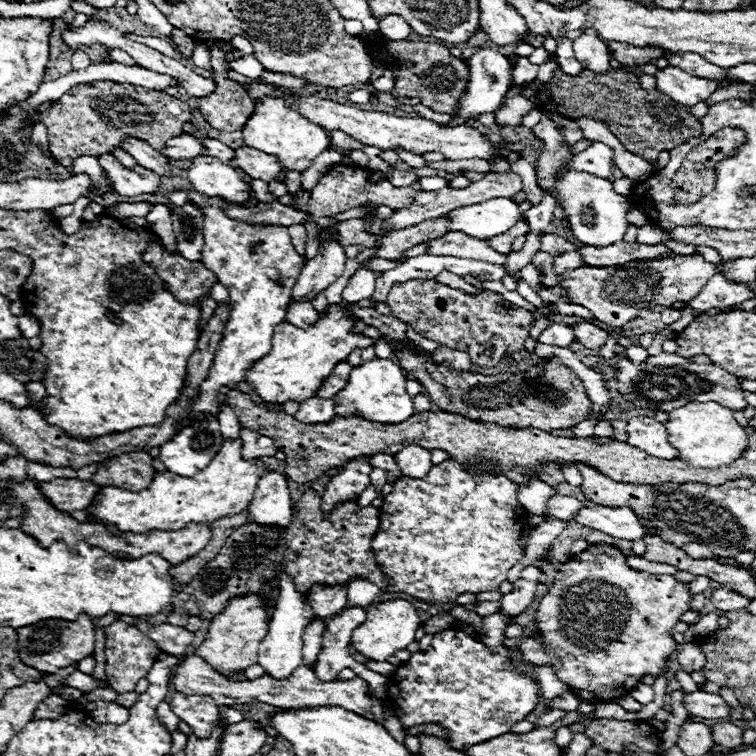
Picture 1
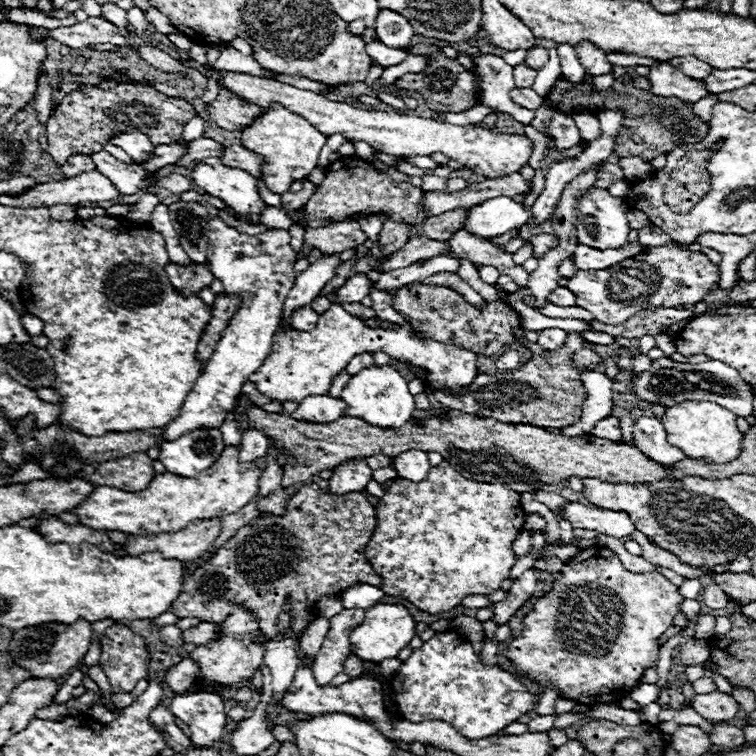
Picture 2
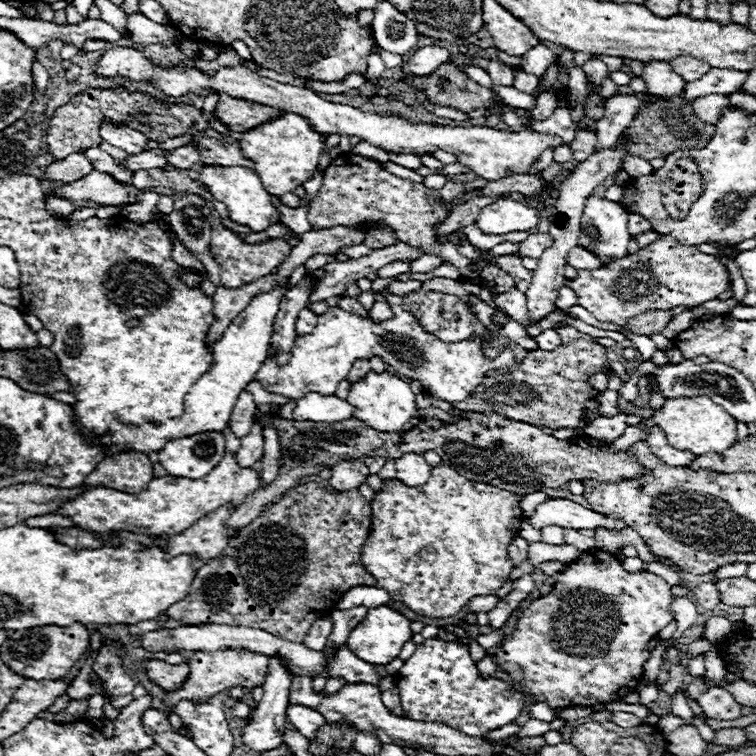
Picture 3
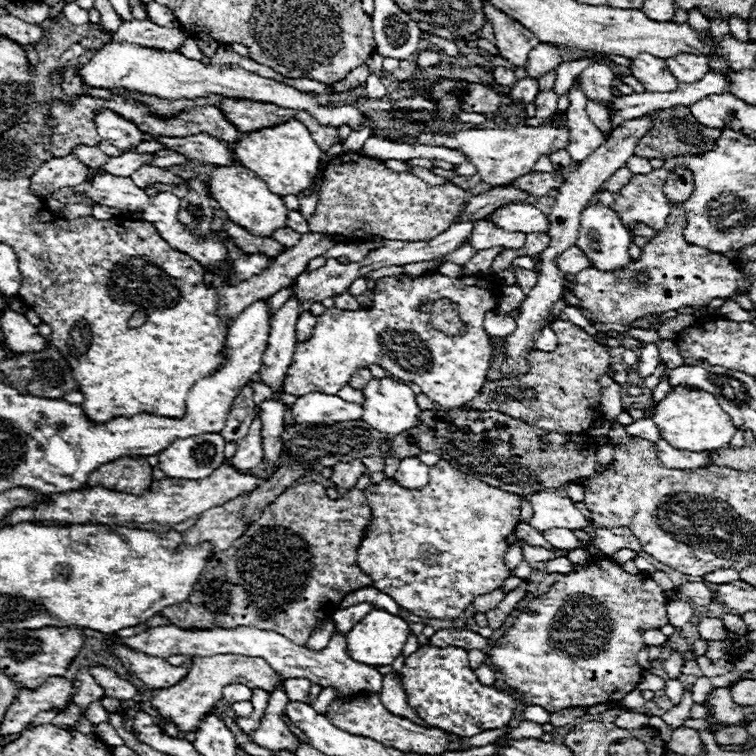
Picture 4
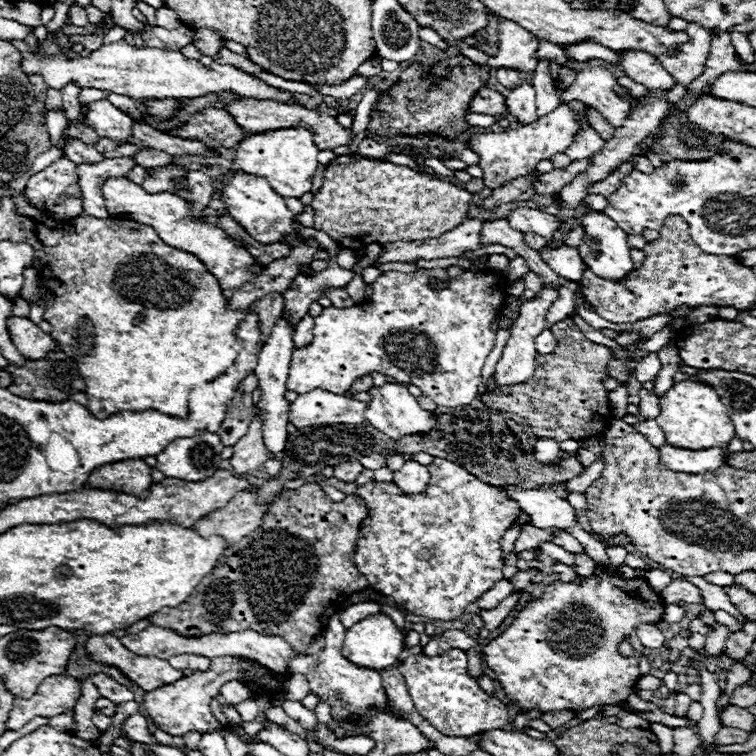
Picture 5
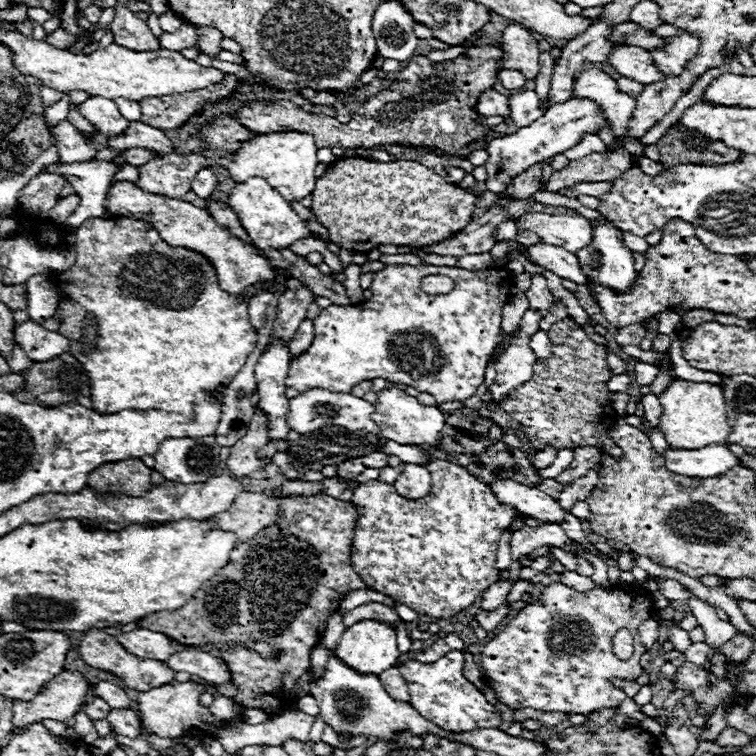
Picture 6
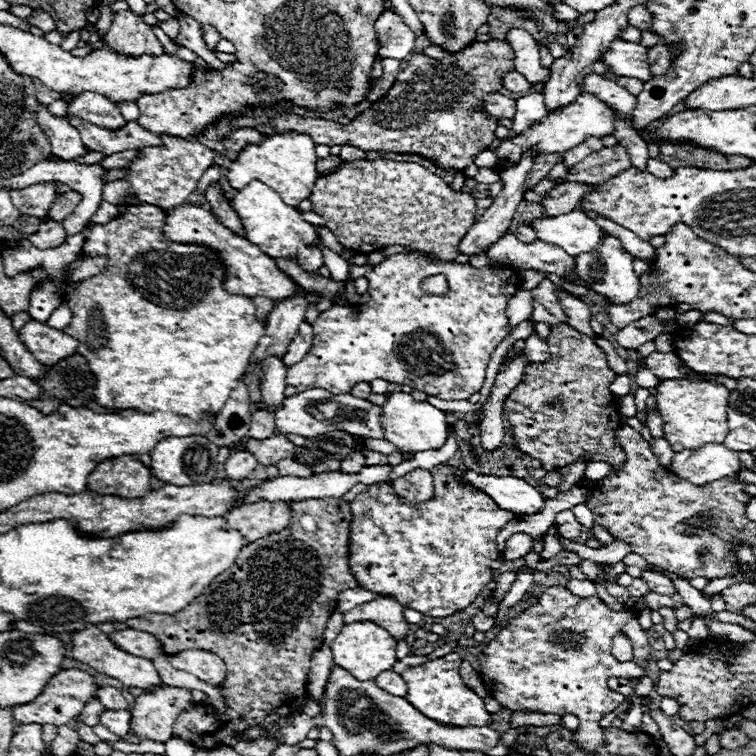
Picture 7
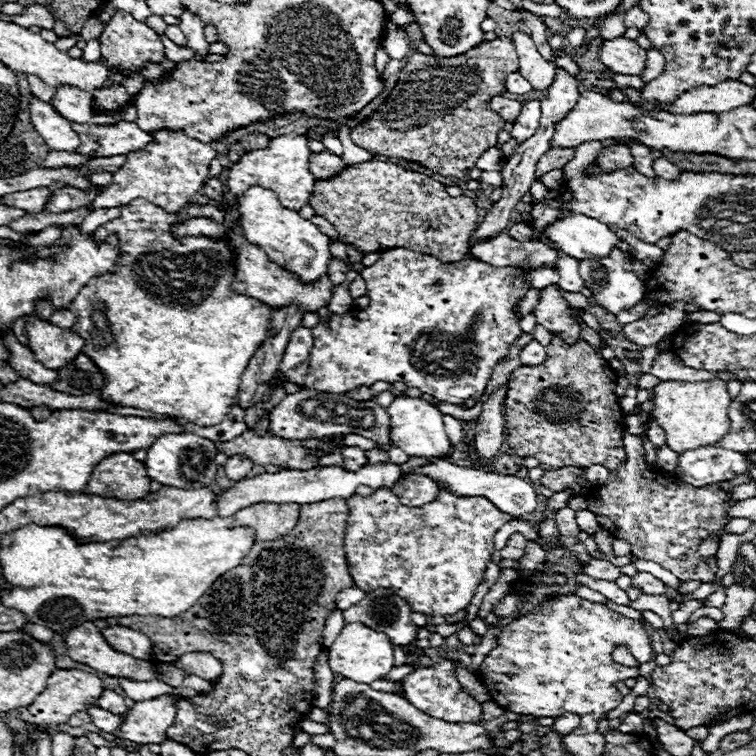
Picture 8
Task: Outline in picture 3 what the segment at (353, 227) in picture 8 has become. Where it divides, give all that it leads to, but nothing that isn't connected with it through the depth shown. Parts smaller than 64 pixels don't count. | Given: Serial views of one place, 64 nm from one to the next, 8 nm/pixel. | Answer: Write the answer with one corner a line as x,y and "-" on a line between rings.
340,154
324,170
322,188
312,198
308,208
308,222
312,228
346,226
360,230
368,230
378,224
380,228
392,228
398,240
438,254
434,248
436,228
452,210
448,202
456,200
464,192
466,188
462,182
448,180
444,188
432,190
424,184
416,184
412,180
390,174
382,164
374,160
356,154

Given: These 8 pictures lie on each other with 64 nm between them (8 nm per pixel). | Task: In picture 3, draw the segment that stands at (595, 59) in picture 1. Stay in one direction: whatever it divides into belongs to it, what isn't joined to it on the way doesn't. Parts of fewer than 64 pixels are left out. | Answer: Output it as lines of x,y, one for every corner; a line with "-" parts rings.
590,60
582,66
582,70
584,70
588,82
592,82
594,86
600,86
608,78
608,68
602,60

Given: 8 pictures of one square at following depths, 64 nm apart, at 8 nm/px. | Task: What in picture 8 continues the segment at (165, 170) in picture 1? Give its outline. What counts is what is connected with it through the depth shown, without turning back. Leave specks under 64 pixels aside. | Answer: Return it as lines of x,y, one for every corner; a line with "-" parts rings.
62,84
56,88
50,104
70,122
86,122
86,124
112,124
118,122
118,114
94,114
92,112
92,92
80,90
76,86

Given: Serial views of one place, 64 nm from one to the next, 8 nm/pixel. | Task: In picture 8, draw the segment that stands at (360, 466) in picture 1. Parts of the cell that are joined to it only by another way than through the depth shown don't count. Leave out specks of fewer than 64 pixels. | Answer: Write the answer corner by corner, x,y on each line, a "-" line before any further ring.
346,446
344,448
344,466
346,468
360,468
364,466
368,460
366,460
366,452
358,446

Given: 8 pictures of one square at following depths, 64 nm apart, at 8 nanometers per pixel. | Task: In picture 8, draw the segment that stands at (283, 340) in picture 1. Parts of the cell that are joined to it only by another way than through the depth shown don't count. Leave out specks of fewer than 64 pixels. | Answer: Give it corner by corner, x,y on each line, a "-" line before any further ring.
406,248
384,250
376,264
360,272
366,282
370,306
366,310
350,310
342,316
330,314
328,326
318,324
312,328
314,348
308,362
286,372
284,378
302,388
332,394
346,394
358,386
370,388
382,380
388,384
402,382
450,404
462,404
468,398
478,400
496,364
508,356
510,346
522,336
522,318
516,314
516,306
532,288
528,280
532,270
538,268
494,268
474,258
442,264
434,256

